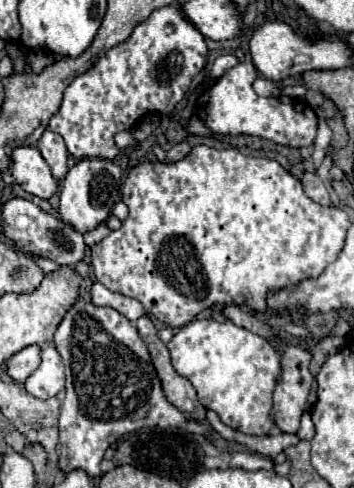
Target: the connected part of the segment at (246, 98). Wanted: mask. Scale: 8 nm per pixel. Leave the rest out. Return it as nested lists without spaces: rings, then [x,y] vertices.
[[[250,55],[230,71],[226,71],[214,85],[208,88],[197,100],[195,114],[214,133],[222,135],[258,135],[288,147],[310,147],[316,139],[318,117],[314,109],[294,97],[270,97],[264,99],[254,93],[252,81],[256,79],[256,69]]]

